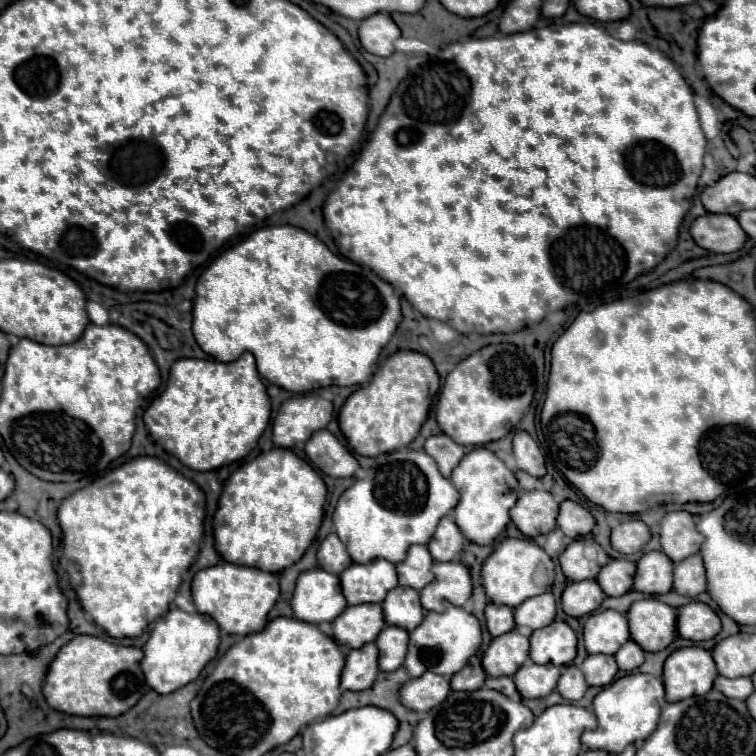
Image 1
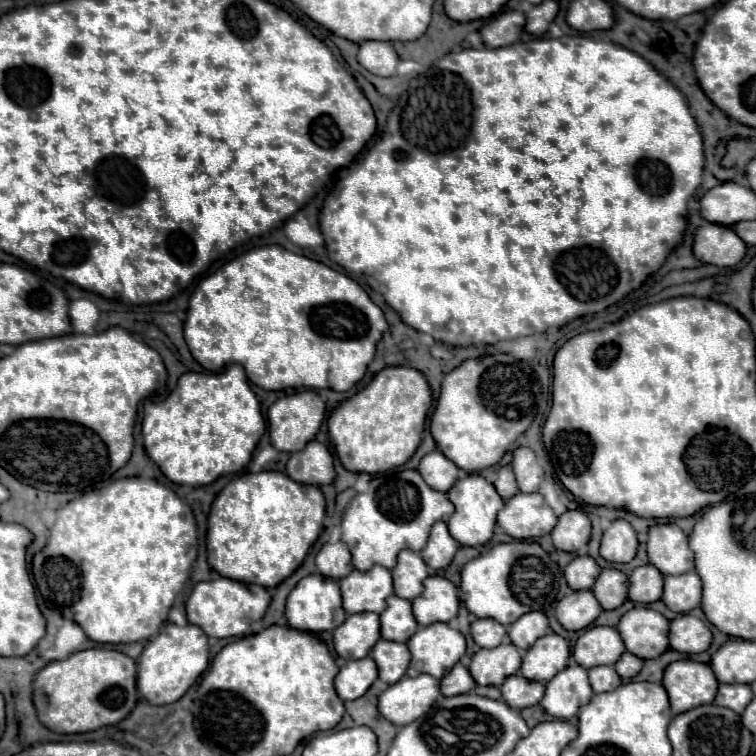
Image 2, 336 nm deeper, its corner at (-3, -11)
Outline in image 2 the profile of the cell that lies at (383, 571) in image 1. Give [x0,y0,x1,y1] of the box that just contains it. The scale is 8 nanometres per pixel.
[338,567,394,613]

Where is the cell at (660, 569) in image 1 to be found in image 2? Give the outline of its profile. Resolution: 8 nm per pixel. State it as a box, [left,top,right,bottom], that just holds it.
[628,565,662,603]

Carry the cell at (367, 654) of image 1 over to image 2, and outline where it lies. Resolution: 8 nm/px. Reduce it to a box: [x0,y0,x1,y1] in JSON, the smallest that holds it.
[334,657,378,702]

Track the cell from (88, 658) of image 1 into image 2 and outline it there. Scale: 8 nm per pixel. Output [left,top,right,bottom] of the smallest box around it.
[34,649,136,733]

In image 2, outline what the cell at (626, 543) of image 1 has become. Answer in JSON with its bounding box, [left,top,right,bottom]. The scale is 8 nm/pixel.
[600,519,638,563]

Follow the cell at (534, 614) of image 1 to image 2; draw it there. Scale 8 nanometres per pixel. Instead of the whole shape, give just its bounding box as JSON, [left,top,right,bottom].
[508,611,548,651]

